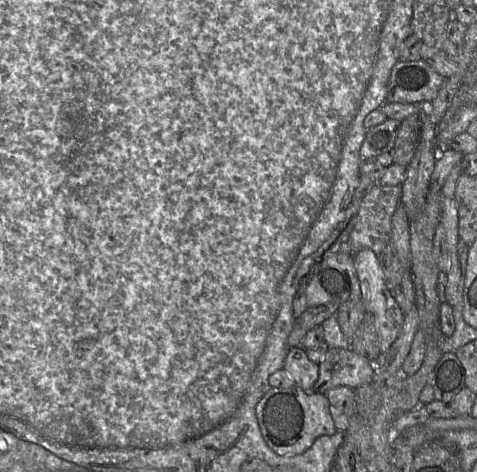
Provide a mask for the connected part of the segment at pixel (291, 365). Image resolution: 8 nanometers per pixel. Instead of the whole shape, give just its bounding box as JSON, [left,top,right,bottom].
[284,347,319,392]

